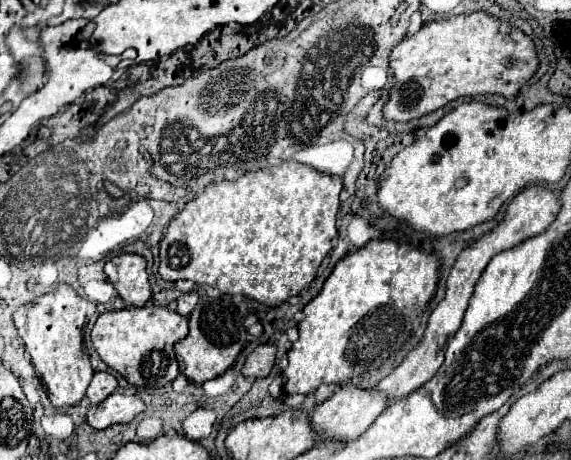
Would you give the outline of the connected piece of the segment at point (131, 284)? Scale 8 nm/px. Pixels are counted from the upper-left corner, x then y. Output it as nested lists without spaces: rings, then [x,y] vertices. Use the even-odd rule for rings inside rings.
[[[118,254],[106,262],[104,272],[128,306],[146,306],[152,298],[144,256]]]

